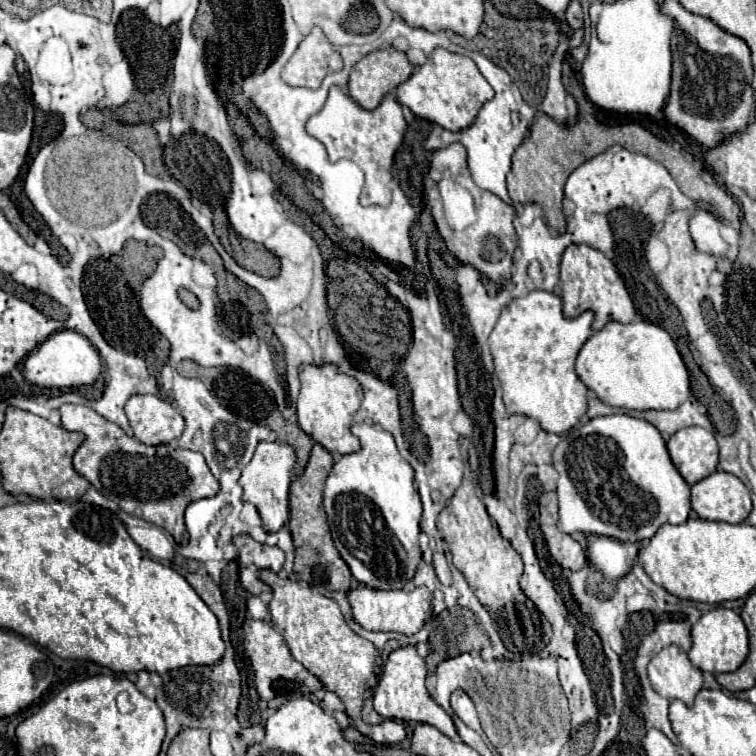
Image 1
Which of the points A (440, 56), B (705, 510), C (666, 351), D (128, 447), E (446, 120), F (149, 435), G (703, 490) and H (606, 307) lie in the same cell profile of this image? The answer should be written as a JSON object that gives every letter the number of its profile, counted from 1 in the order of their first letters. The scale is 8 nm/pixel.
{"A":1,"B":2,"C":3,"D":4,"E":1,"F":5,"G":2,"H":6}

